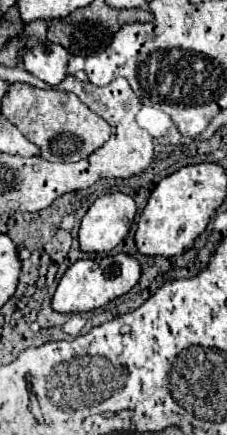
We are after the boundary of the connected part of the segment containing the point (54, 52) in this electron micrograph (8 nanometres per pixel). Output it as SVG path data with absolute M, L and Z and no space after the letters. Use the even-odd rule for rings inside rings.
M44 42L24 52L24 68L46 84L56 86L66 78L68 58L70 54L66 48L52 42Z

